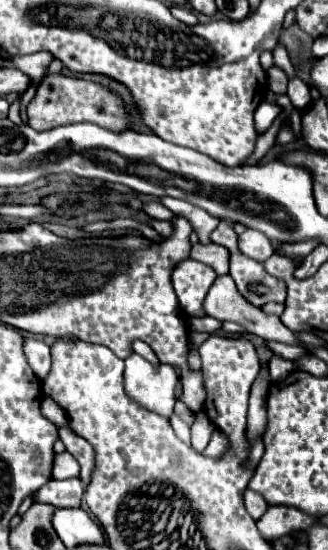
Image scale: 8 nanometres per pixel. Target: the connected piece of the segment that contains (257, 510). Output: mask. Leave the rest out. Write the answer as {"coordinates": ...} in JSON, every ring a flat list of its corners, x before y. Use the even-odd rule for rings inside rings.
{"coordinates":[[248,488,244,493,244,503,246,503,246,509,254,521,258,521,266,513,269,506,262,495]]}

